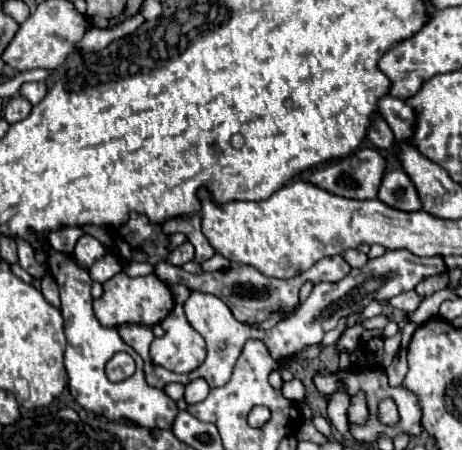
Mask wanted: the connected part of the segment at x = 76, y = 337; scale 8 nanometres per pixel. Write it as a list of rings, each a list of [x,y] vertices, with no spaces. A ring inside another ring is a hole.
[[[49,247],[47,265],[61,293],[61,311],[65,317],[65,337],[67,337],[65,369],[69,377],[69,391],[75,397],[75,401],[85,411],[103,415],[109,421],[127,419],[133,425],[145,429],[165,429],[165,431],[173,429],[173,421],[179,413],[177,403],[165,391],[149,387],[145,383],[143,359],[139,357],[139,353],[131,345],[125,345],[125,341],[121,341],[115,327],[105,327],[97,321],[93,313],[93,297],[91,297],[93,281],[87,269],[81,269],[69,255],[57,253],[51,247]],[[117,351],[127,351],[129,355],[133,355],[133,359],[137,361],[137,371],[121,383],[111,383],[105,375],[105,365]]]

